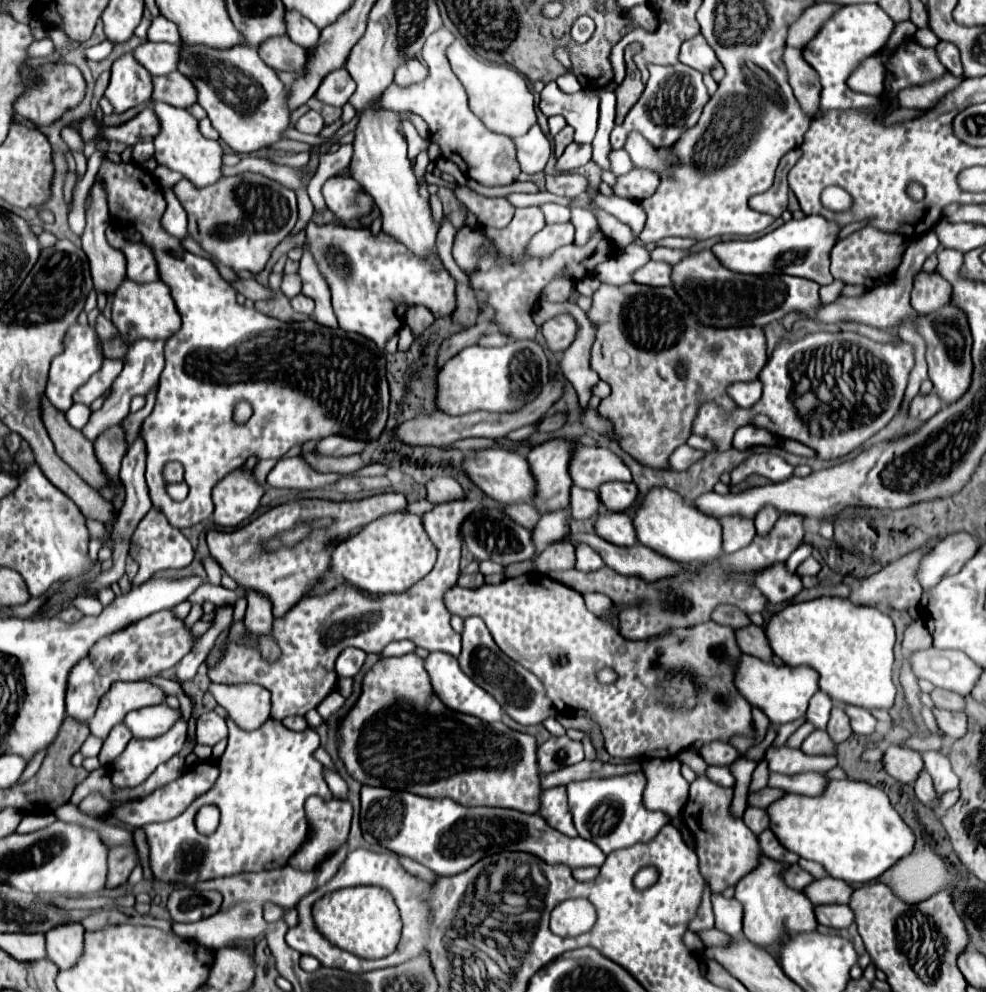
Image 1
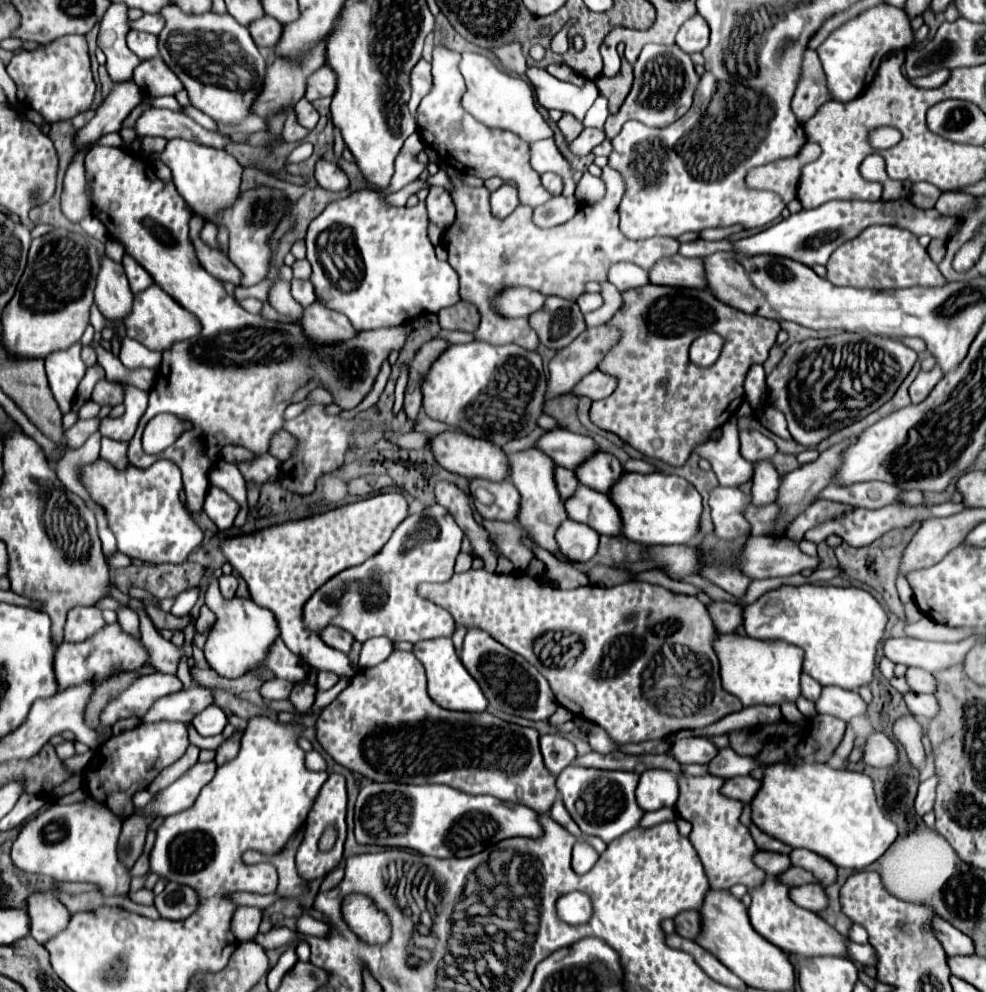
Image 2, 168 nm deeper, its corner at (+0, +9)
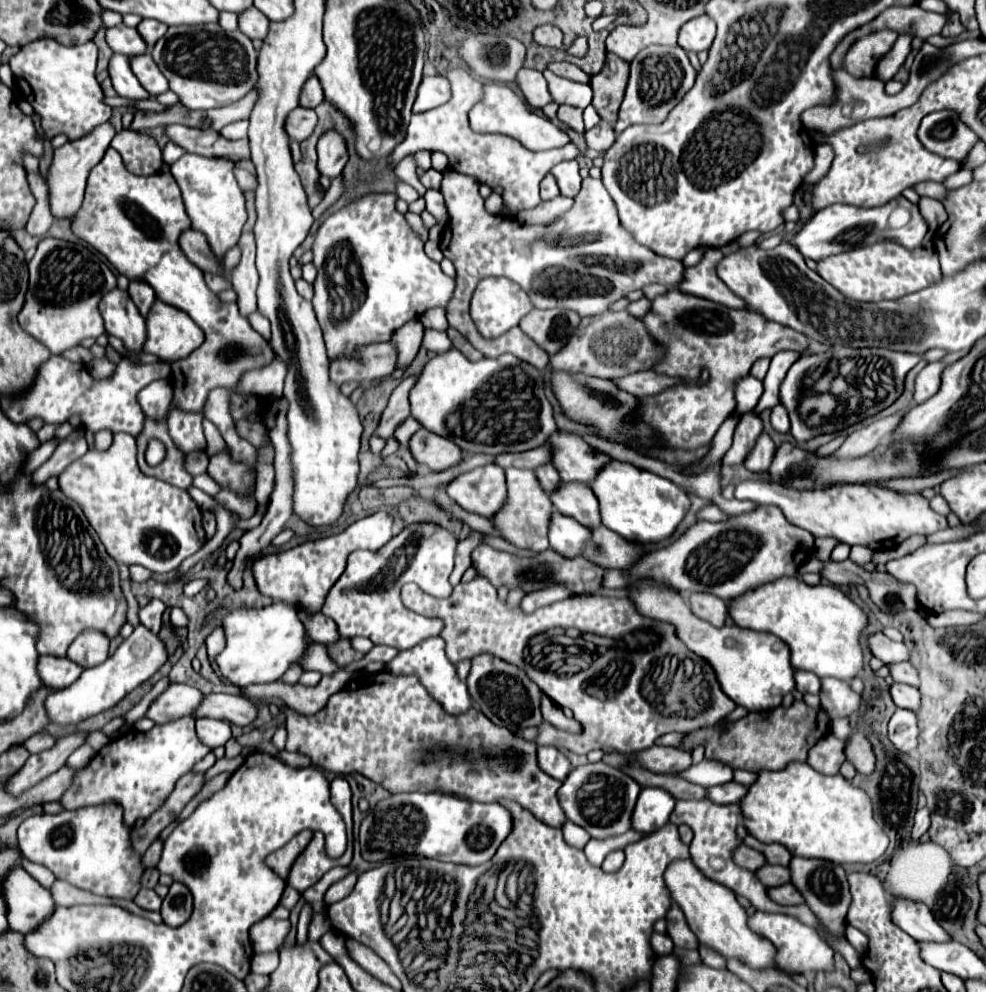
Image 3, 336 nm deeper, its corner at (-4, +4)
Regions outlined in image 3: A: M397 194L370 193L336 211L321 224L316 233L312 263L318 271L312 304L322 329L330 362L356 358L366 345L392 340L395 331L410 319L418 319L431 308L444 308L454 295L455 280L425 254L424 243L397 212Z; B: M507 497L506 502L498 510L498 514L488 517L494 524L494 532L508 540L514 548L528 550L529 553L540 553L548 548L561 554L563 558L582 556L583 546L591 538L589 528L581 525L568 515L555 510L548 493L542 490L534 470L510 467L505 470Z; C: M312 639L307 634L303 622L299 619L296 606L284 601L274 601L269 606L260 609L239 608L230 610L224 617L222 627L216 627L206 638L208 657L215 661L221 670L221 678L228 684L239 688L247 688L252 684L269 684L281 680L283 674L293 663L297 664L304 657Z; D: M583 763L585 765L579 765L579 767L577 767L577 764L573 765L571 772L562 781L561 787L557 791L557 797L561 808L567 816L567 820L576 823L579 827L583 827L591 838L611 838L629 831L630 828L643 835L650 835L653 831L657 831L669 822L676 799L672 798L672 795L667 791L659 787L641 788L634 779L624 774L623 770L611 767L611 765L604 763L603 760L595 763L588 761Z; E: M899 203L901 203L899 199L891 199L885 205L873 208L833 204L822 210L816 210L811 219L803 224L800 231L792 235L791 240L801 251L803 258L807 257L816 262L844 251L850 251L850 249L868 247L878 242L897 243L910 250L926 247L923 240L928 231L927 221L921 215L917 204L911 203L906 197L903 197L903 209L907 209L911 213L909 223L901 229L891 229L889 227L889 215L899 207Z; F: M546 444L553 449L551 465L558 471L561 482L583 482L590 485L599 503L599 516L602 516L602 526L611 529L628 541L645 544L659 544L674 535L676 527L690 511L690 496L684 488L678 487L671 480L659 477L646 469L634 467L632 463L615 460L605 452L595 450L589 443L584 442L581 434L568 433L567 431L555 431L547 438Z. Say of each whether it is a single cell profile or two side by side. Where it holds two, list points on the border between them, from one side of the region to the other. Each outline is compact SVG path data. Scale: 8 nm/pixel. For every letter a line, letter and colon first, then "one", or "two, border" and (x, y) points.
A: one
B: two, border (554, 509), (547, 521), (547, 539), (550, 547)
C: two, border (222, 627), (225, 644), (215, 659)
D: two, border (642, 788), (638, 793), (633, 812), (630, 816), (631, 827)
E: one
F: two, border (611, 457), (599, 471), (590, 484)

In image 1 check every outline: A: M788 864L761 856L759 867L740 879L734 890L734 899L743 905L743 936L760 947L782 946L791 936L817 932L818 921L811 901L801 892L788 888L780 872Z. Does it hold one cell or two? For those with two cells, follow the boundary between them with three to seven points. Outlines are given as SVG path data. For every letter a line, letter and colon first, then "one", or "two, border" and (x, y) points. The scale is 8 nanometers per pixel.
A: one

